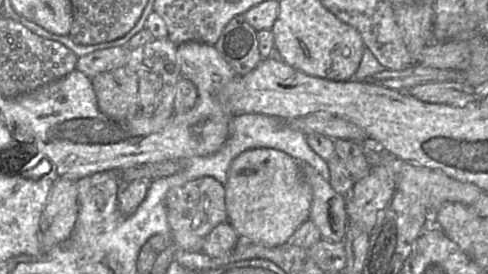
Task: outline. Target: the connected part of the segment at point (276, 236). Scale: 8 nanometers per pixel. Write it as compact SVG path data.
M265 147L243 151L232 160L224 186L227 221L239 238L247 238L265 246L279 246L289 242L296 229L309 218L311 187L304 179L300 162L283 151Z

